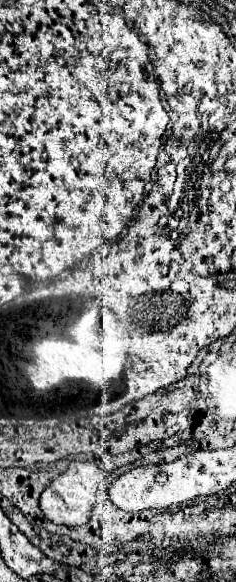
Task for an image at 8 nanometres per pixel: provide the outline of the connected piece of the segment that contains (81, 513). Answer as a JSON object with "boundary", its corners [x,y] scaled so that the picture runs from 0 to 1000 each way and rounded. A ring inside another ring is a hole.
{"boundary":[[[301,794],[292,804],[242,825],[225,825],[216,835],[191,838],[165,856],[165,869],[191,883],[191,890],[216,893],[225,900],[275,900],[275,904],[369,900],[394,873],[419,863],[411,849],[419,849],[428,825],[436,825],[436,811],[394,794]]]}

